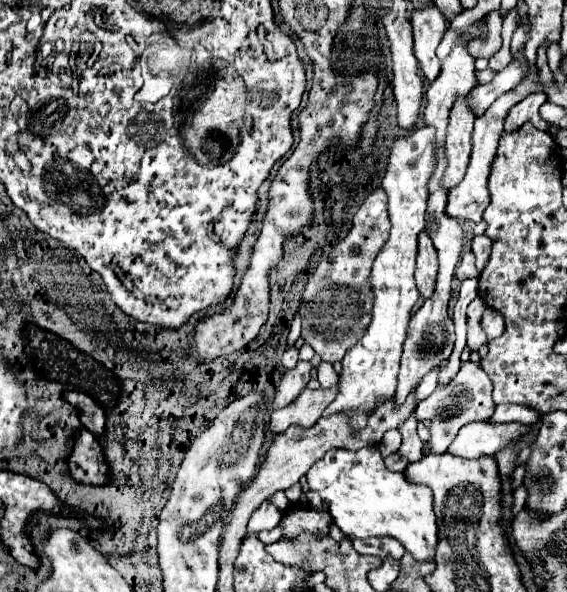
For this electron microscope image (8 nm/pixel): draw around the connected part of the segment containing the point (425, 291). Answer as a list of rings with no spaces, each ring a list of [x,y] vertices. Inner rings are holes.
[[[421,232],[419,236],[419,254],[417,254],[417,268],[415,268],[415,282],[417,290],[423,298],[429,298],[435,290],[435,280],[437,280],[437,250],[433,248],[431,238]]]

